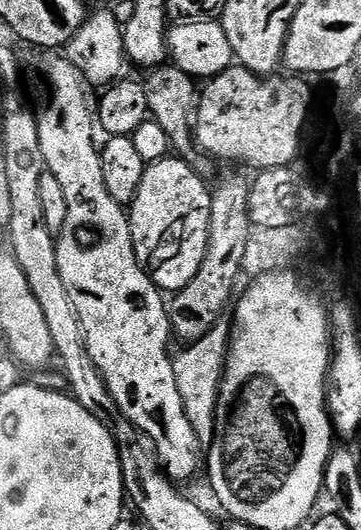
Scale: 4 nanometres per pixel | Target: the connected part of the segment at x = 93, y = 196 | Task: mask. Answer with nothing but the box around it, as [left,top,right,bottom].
[39,52,201,484]

